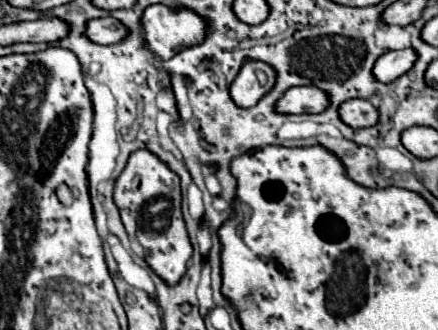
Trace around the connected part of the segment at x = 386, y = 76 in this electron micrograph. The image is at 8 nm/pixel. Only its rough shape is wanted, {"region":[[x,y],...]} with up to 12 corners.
{"region":[[411,47],[387,51],[377,59],[373,73],[391,83],[417,61]]}

